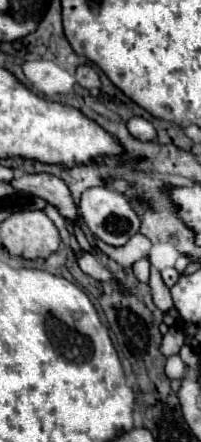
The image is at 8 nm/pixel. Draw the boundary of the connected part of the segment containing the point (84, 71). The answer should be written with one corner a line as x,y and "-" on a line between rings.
79,66
75,76
79,78
79,84
81,84
83,88
95,88
95,86
101,86
97,72
95,72
93,68
89,68
89,66

